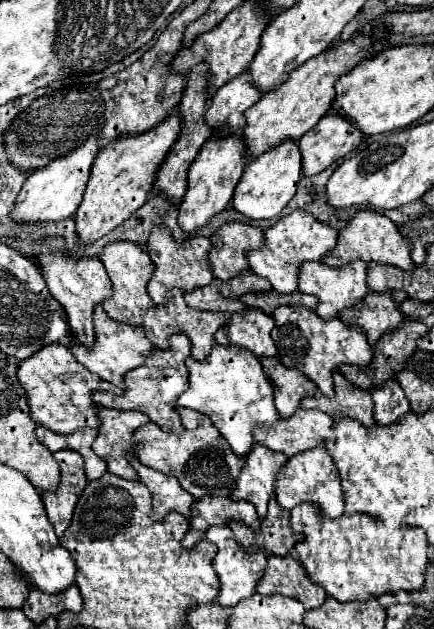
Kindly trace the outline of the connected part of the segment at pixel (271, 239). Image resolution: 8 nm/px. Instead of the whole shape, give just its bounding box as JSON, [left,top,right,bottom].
[248,209,338,293]

